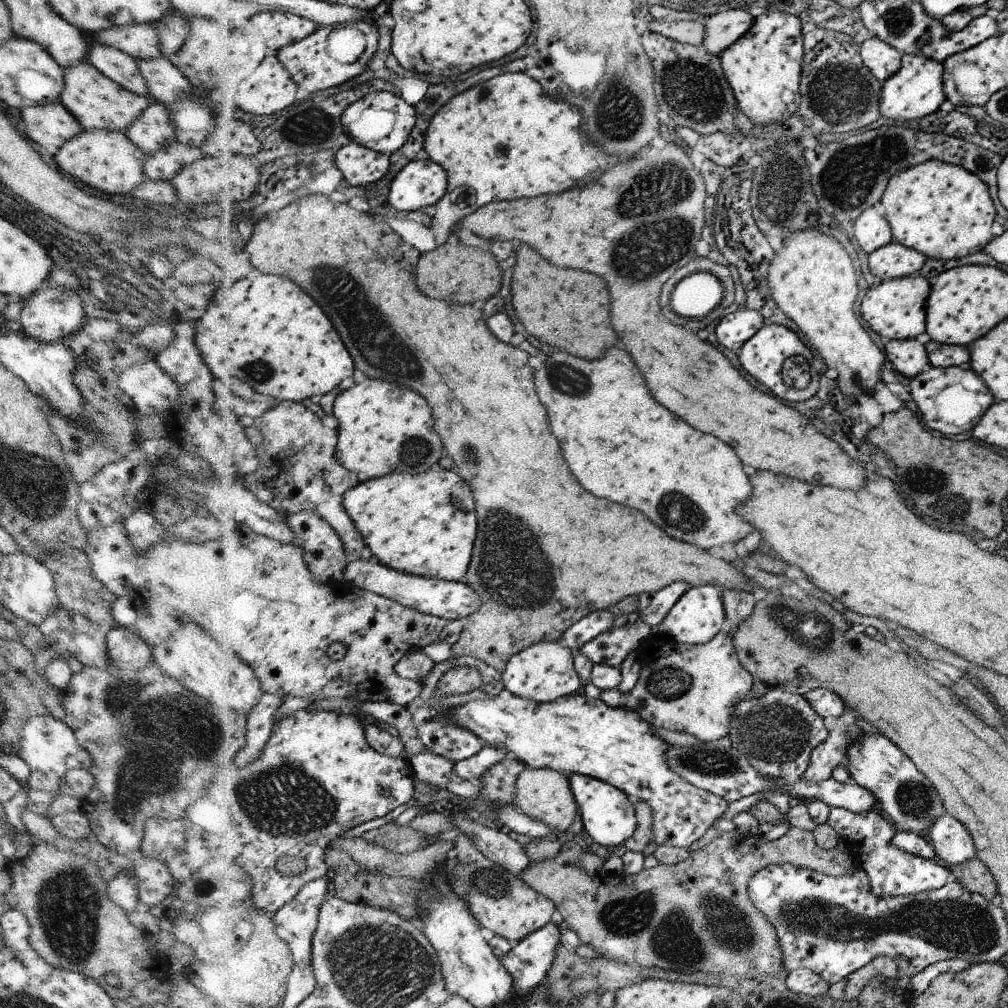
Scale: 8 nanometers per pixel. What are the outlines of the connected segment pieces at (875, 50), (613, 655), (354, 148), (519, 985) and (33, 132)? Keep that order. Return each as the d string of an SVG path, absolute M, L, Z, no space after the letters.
M875 36L861 42L861 59L870 72L884 82L900 70L902 54Z
M637 612L615 617L609 631L587 642L580 650L593 664L620 668L630 652L644 640L650 626Z
M352 141L337 152L337 166L349 184L369 187L388 176L392 160L388 155Z
M559 918L514 943L510 952L501 956L500 961L512 974L515 991L521 998L546 980L547 972L554 960L554 950L560 942L556 920Z
M60 101L23 108L22 120L28 138L32 136L40 146L54 144L56 150L83 131L75 116Z

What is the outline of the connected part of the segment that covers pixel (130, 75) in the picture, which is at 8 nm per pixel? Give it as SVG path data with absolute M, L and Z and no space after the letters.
M99 43L94 44L86 56L86 62L127 91L150 97L146 79L140 72L138 60L133 56Z

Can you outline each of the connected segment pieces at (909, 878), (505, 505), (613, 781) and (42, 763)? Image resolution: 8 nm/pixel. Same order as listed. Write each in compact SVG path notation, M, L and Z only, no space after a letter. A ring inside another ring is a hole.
M831 807L827 823L837 832L840 840L845 842L861 841L861 859L859 861L860 868L867 874L870 888L877 897L896 896L896 895L913 895L916 893L933 891L939 889L944 884L952 880L952 872L946 865L940 865L936 860L928 860L924 857L916 856L906 852L904 849L898 848L893 843L893 835L895 826L890 820L883 816L878 809L868 811L862 814L853 813L845 808Z
M310 194L304 198L296 199L284 207L282 210L272 212L270 216L266 216L266 220L261 220L258 226L254 226L247 232L248 244L246 245L246 256L242 268L252 271L266 273L267 275L280 275L290 277L297 281L299 285L307 293L310 293L320 304L322 308L326 308L326 312L330 312L330 318L334 320L334 324L338 324L338 330L342 332L342 338L346 340L346 346L350 348L350 352L354 352L356 364L362 372L368 374L368 378L392 380L392 382L400 382L406 384L410 388L416 388L418 392L422 392L422 396L426 396L434 408L434 418L436 418L436 430L440 432L444 444L446 444L446 455L452 456L456 460L456 464L462 468L458 470L462 476L466 476L466 480L470 480L470 488L474 488L474 500L478 500L477 513L477 538L473 544L473 558L470 563L469 575L466 583L470 585L483 600L481 608L478 610L478 616L470 616L468 624L466 624L462 633L460 642L454 646L454 652L459 659L462 657L474 657L482 662L493 666L498 672L503 673L506 663L516 655L517 652L524 650L530 645L539 642L557 641L561 634L572 627L577 620L594 611L604 611L608 606L616 604L616 600L622 600L626 596L632 594L653 593L660 591L661 588L672 584L673 582L687 582L690 586L708 585L708 582L718 582L725 589L746 589L751 590L750 583L740 575L740 571L735 566L731 566L724 559L715 558L705 549L676 540L674 537L668 536L664 530L660 530L658 526L654 526L644 514L640 514L638 510L626 508L622 504L612 504L610 500L602 500L596 498L594 494L586 492L578 480L572 476L572 472L568 470L568 464L564 462L562 450L558 446L558 440L552 436L552 432L548 430L548 418L546 418L546 410L538 400L538 394L534 392L534 372L528 366L528 354L520 348L514 348L510 344L500 342L496 336L490 334L484 314L480 310L476 310L470 304L452 304L446 300L434 300L428 298L420 288L418 288L418 278L416 278L416 266L420 262L423 253L412 246L408 246L408 241L395 228L386 221L379 221L374 215L362 212L353 207L351 202L337 203L332 198L323 194ZM548 554L550 554L550 562L554 562L554 584L552 584L552 594L550 594L550 572L548 572Z
M574 693L574 697L565 696L549 703L539 703L516 695L514 698L498 695L491 699L470 701L468 706L461 706L448 714L459 725L468 727L475 735L480 736L484 745L506 747L510 750L510 757L520 759L528 768L553 768L571 775L594 777L621 789L633 804L645 802L652 810L651 829L653 840L658 845L690 848L712 827L712 822L727 810L725 797L701 789L671 769L665 751L672 745L657 736L653 726L632 708L610 706L601 698L591 699L584 693Z
M49 712L32 717L24 727L23 737L18 743L22 747L19 755L31 770L25 785L30 790L55 791L69 770L89 769L93 763L91 754L77 743L74 731L63 720L55 719Z

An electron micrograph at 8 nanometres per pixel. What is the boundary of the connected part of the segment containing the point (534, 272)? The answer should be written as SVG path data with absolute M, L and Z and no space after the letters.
M520 244L516 262L512 304L526 330L540 342L564 348L574 356L602 358L604 348L616 340L610 326L610 294L602 276L582 270L560 270L526 244Z

